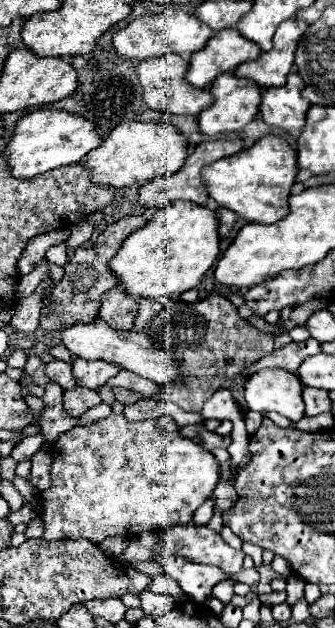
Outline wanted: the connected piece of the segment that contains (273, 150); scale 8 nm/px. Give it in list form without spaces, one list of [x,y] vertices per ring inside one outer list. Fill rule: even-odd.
[[[269,133],[259,141],[255,141],[255,145],[251,145],[249,149],[219,159],[211,163],[211,167],[203,169],[207,193],[221,207],[235,211],[245,221],[275,223],[287,213],[289,189],[295,183],[295,175],[297,175],[295,159],[297,155],[285,139],[275,133]]]

